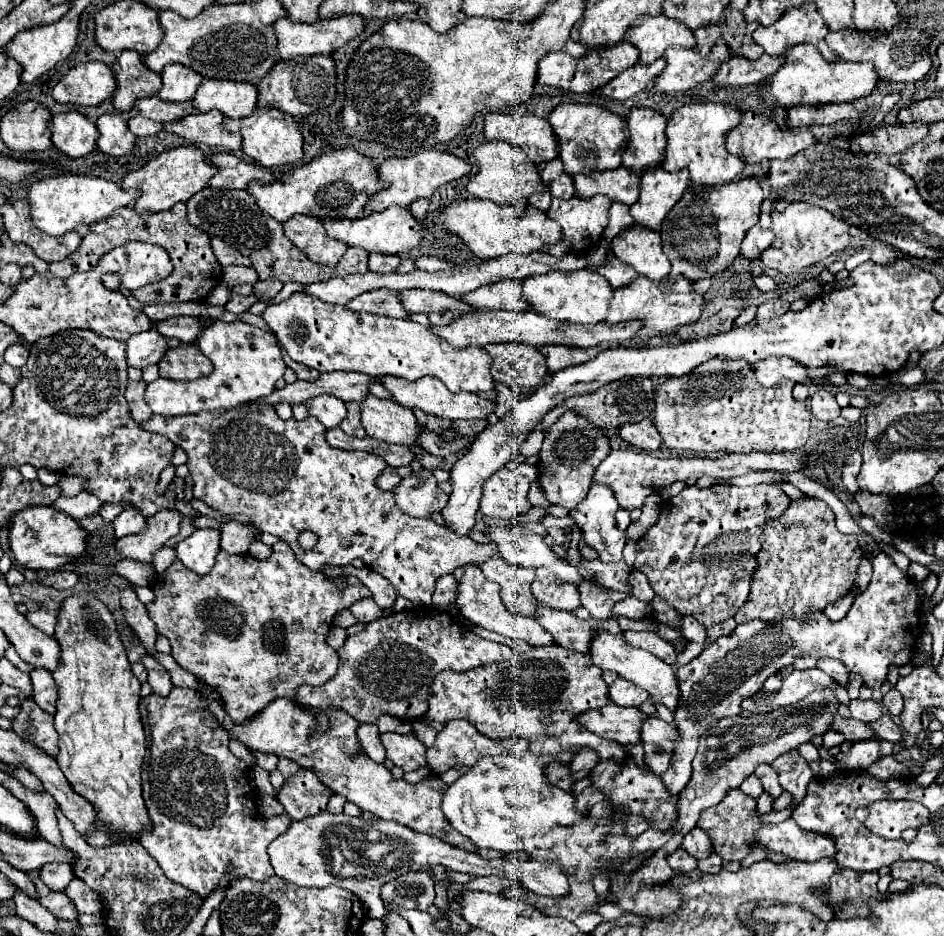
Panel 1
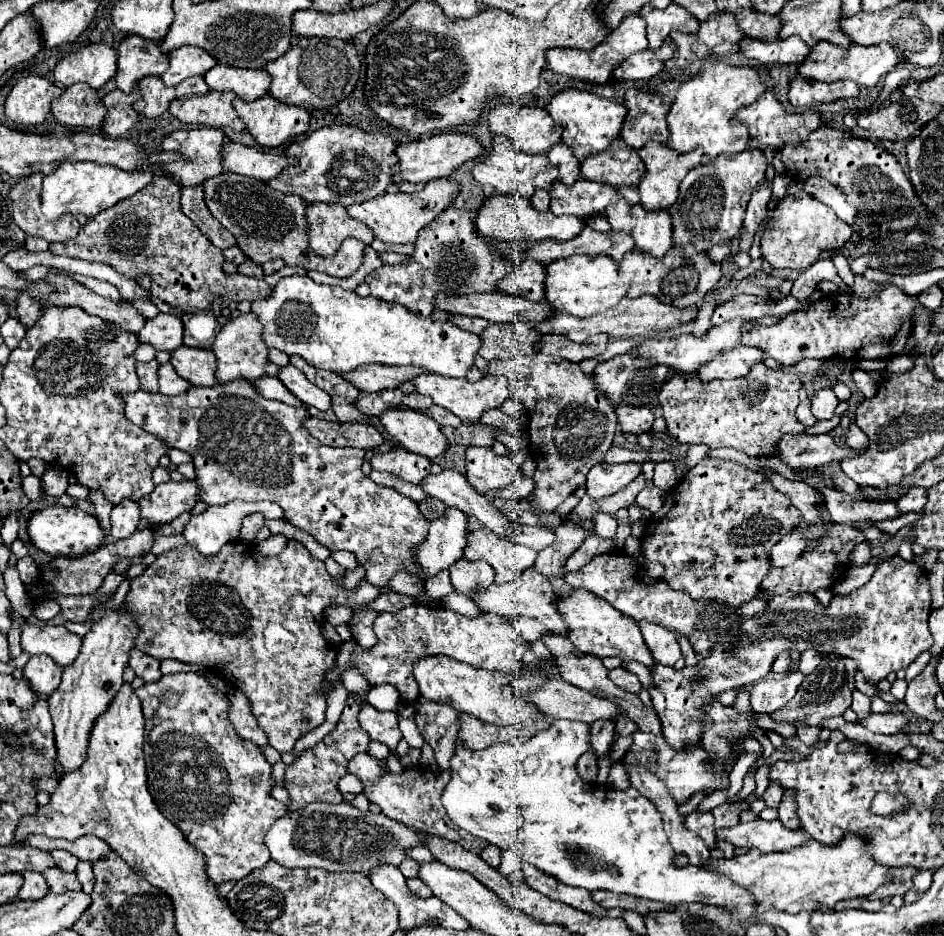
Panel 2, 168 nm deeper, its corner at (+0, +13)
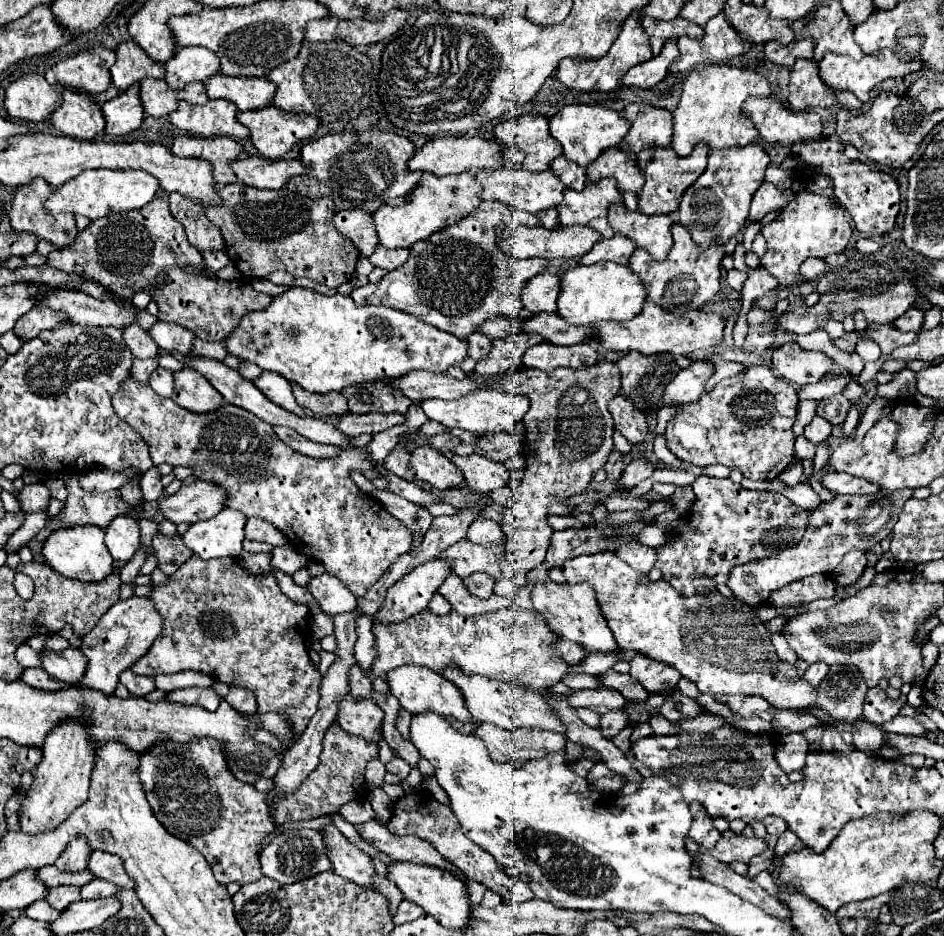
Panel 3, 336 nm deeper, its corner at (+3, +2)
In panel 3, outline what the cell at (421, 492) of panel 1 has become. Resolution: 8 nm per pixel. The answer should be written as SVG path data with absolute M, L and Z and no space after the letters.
M398 445L394 451L390 451L390 455L384 459L384 467L390 471L390 473L394 473L394 475L398 475L398 477L402 477L402 479L406 479L406 481L414 481L414 475L412 475L412 471L408 469L408 451L410 451L412 447L404 447L404 445Z

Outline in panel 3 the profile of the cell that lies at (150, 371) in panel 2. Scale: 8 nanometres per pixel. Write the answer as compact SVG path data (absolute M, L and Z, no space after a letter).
M158 357L154 359L134 359L136 363L132 365L132 377L136 377L136 381L142 381L142 385L148 385L152 371L158 367Z

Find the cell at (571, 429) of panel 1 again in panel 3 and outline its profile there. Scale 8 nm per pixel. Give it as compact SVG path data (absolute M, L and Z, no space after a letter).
M602 359L592 369L556 369L545 372L537 368L521 367L514 373L502 375L480 375L476 371L470 373L474 381L480 381L482 389L501 389L503 391L524 394L530 399L530 409L523 418L526 435L524 435L524 457L526 457L526 475L518 489L514 489L512 499L508 501L508 509L502 521L502 529L506 531L506 545L504 545L504 561L502 561L502 579L496 581L494 593L502 593L514 597L520 585L526 581L526 573L540 563L544 563L550 537L554 529L548 525L548 509L554 503L562 503L574 495L582 495L592 481L592 473L602 469L608 461L608 455L613 451L614 422L608 409L612 397L620 391L620 371L614 367L612 361Z

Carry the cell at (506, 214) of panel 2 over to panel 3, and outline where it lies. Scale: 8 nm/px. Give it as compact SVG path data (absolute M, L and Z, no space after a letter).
M520 225L516 229L504 227L498 233L498 247L506 251L512 257L542 257L542 259L576 259L582 257L592 249L594 243L598 243L602 237L590 227L560 227L560 229L544 229L544 227L528 227Z

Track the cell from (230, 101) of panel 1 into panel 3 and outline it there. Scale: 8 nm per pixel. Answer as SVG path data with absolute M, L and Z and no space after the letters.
M216 73L216 77L210 77L208 81L204 81L204 87L206 87L206 93L210 99L228 99L228 101L236 103L240 111L268 107L276 93L276 85L264 77L260 77L260 79L256 79L256 77L228 77L222 73Z

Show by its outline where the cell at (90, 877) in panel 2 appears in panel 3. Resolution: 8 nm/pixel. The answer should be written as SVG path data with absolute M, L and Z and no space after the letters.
M92 879L88 885L80 887L82 899L100 899L100 897L112 897L118 891L116 885L104 881L104 879Z

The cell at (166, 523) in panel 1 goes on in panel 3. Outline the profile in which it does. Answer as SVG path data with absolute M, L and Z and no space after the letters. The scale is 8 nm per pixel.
M196 481L182 485L178 493L158 503L158 513L172 523L196 523L210 519L224 509L224 491L212 483Z

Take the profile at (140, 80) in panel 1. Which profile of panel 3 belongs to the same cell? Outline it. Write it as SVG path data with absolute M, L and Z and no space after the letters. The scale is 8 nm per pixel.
M126 41L120 43L116 49L116 63L110 67L110 75L114 85L118 87L118 91L126 91L128 87L132 87L134 83L140 83L146 77L154 77L154 79L164 79L166 69L164 63L156 63L152 61L138 43L134 41Z

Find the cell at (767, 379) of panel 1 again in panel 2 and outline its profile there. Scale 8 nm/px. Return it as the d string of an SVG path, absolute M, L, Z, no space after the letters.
M735 346L731 350L723 350L719 356L711 358L703 366L695 370L697 378L701 382L711 382L715 378L727 380L727 378L741 378L749 372L751 364L763 360L763 350L751 348L751 346Z

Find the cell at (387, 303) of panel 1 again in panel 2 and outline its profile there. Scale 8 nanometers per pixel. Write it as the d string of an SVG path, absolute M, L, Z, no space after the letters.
M449 206L435 222L427 224L419 232L419 238L415 242L415 252L409 256L409 260L403 260L401 264L395 264L395 266L381 266L381 268L373 270L371 274L365 276L365 280L357 286L355 292L359 296L375 296L375 298L381 298L387 302L403 304L413 314L419 314L419 316L433 314L435 298L439 294L443 294L443 296L467 296L473 292L495 292L497 282L501 278L505 278L509 272L513 272L521 260L519 258L503 258L503 254L497 252L497 248L487 244L475 230L475 218L477 218L477 214L469 208Z

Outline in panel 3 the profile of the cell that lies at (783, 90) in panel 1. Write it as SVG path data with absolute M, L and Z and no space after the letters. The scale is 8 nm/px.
M826 53L824 59L818 63L820 79L830 85L832 89L848 89L852 91L862 103L870 99L870 91L878 85L878 63L886 69L886 73L898 75L902 63L892 53L876 53L864 55L860 61L854 61L844 55Z

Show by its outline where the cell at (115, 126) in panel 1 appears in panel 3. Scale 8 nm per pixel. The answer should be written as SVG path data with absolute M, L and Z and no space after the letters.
M132 85L128 91L120 93L118 97L104 103L102 113L106 119L106 133L108 135L126 135L136 131L142 125L142 103L138 97L140 87Z

